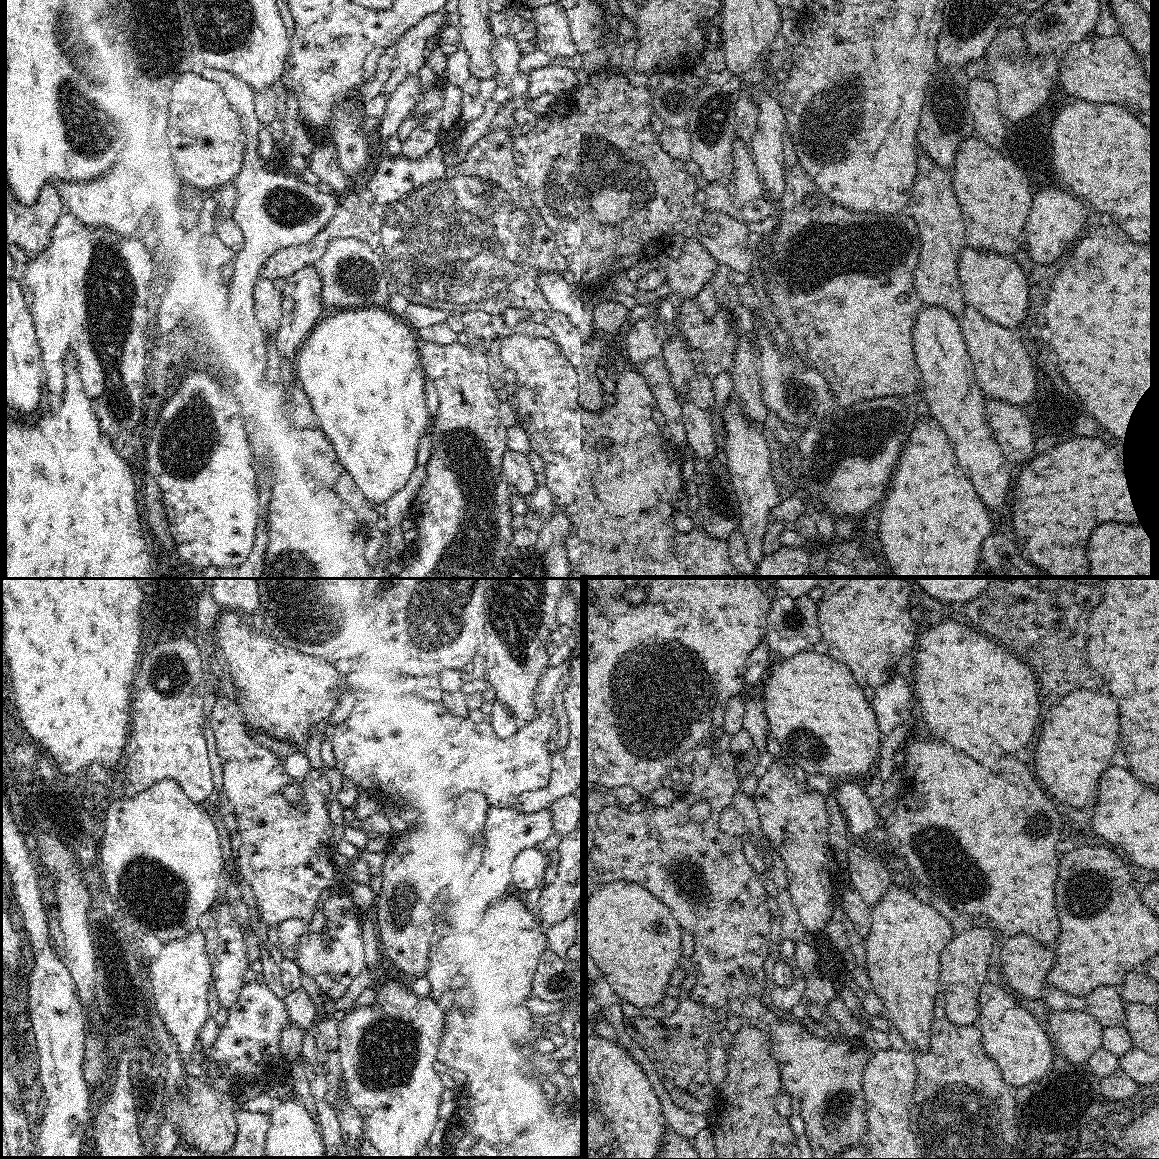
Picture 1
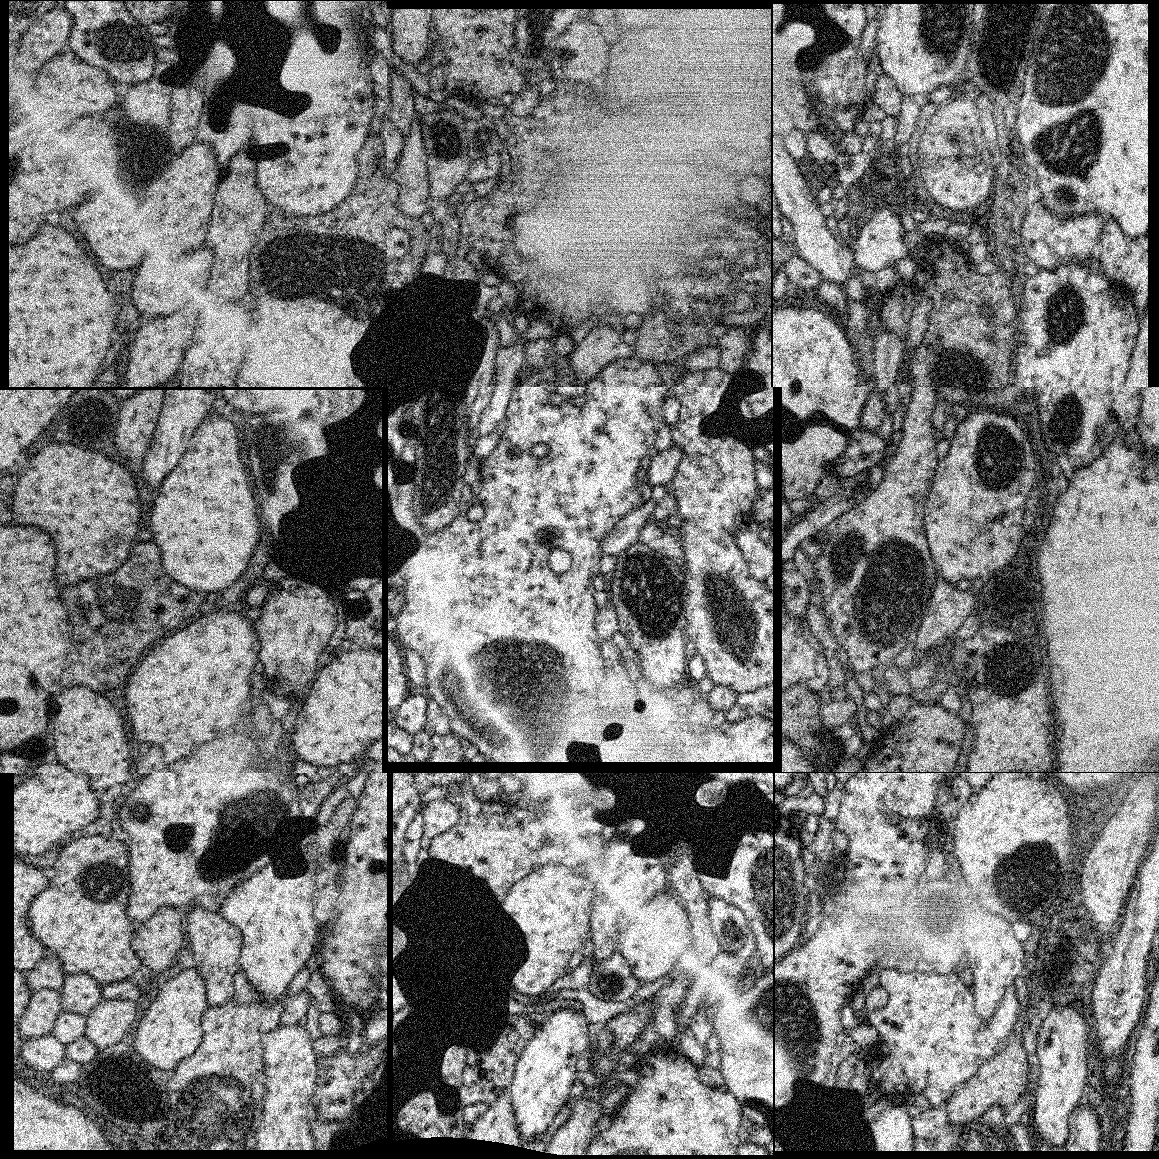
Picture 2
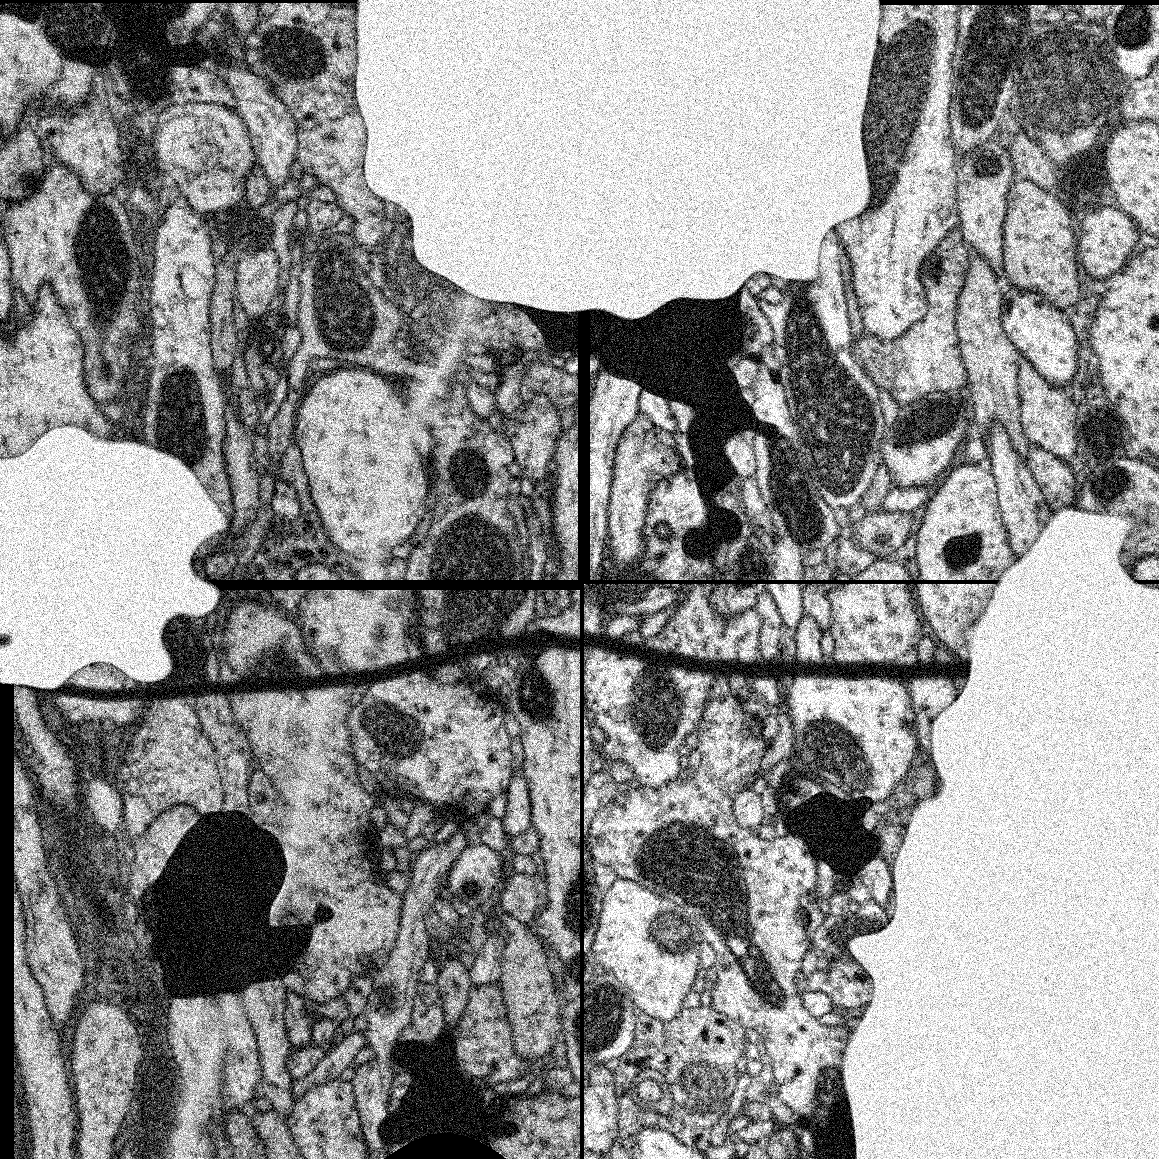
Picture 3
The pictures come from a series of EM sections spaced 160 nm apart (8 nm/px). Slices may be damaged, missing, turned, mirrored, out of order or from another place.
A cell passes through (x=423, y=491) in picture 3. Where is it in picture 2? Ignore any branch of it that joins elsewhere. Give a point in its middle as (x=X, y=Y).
(x=795, y=373)

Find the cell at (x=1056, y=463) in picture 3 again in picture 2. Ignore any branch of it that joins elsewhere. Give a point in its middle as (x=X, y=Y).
(x=137, y=424)

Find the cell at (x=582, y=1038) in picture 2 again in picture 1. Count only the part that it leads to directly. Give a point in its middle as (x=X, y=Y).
(x=628, y=1101)

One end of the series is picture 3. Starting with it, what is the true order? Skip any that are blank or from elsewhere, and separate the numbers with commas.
3, 1, 2

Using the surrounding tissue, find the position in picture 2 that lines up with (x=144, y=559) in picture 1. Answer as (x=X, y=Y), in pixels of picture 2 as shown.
(x=1039, y=561)

